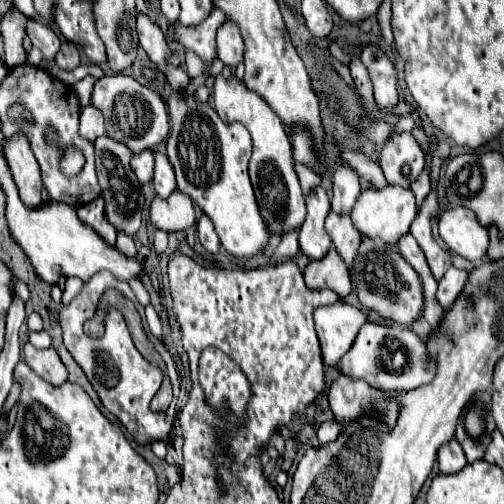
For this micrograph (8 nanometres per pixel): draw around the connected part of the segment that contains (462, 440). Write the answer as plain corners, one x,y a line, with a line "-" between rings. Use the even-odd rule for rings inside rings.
463,419
459,421
459,425
457,425
457,429
455,429
455,439
457,439
459,445
463,447
463,453
465,453
465,457
467,457
469,463
483,459
485,449
487,449
487,441
475,441
475,439
465,431

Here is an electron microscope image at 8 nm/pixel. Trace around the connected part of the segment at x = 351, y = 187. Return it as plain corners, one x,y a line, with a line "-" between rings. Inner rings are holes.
337,167
333,173
331,209
335,213
351,213
359,193
361,193
361,185
357,173
347,167

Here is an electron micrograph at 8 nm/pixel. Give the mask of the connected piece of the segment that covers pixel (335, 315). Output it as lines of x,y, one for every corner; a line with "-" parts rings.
337,301
333,305
317,307
313,319
321,343
323,363
337,369
341,357
355,341
355,335
367,323
367,315
345,301

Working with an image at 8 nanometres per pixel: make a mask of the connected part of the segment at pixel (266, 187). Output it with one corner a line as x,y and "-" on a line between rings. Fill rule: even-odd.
221,75
215,77
213,105
223,121
227,121
227,123
239,121
251,133
253,155
249,161
249,177
251,177
251,185
255,191
259,211
263,213
263,221
269,225
271,233
285,235
289,231
299,229
299,225
303,223
303,217
305,217
305,197
301,193
299,179
293,169
291,141
289,141
279,117
275,117
275,113
271,113
271,107
257,93
251,93
235,77
231,81
225,81

